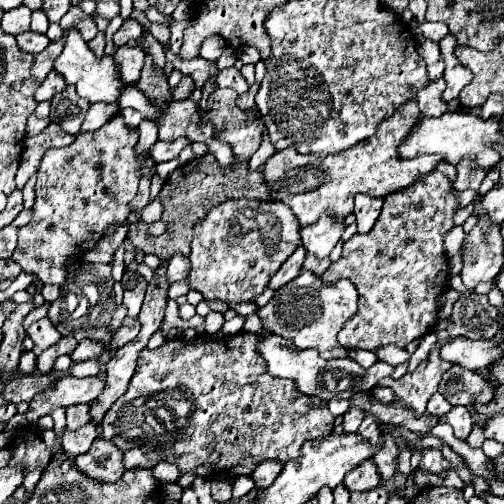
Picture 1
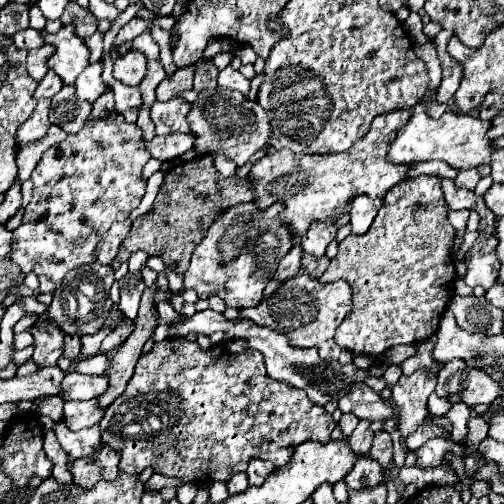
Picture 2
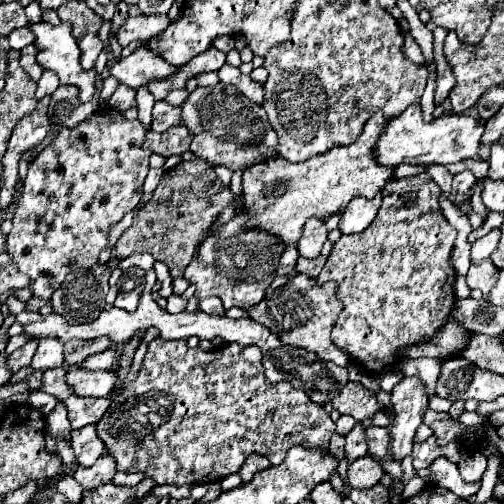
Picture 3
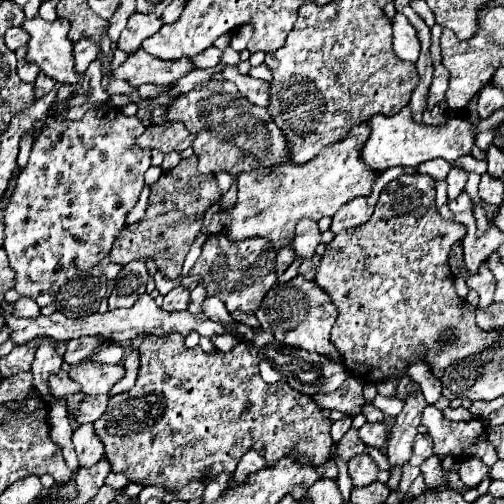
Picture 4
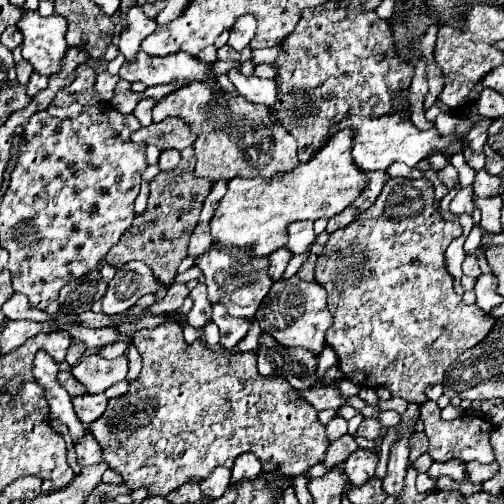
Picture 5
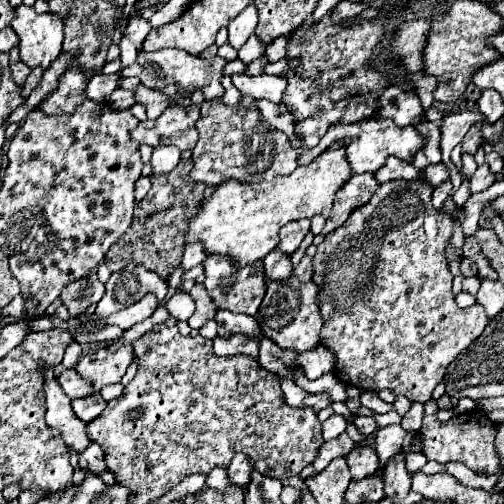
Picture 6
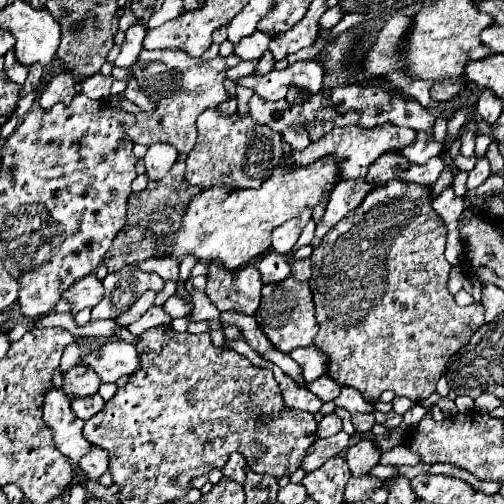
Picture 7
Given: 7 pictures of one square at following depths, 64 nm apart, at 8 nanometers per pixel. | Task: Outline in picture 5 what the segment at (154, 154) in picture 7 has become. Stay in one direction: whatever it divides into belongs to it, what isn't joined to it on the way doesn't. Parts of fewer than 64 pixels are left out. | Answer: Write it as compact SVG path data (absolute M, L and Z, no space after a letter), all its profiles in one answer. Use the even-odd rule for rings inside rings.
M164 150L162 152L162 156L160 156L160 162L158 162L158 166L160 166L160 170L172 170L172 168L176 168L178 166L178 162L180 162L180 152L178 150Z

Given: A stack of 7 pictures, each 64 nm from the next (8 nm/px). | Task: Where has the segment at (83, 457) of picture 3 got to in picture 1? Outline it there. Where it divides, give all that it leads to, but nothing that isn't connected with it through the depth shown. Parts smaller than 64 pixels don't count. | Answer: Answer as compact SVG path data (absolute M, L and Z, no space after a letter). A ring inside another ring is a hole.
M86 424L84 428L78 428L78 430L66 430L62 440L64 440L64 450L68 456L78 456L78 454L84 454L90 450L92 442L96 440L98 432L96 432L96 426L94 424Z

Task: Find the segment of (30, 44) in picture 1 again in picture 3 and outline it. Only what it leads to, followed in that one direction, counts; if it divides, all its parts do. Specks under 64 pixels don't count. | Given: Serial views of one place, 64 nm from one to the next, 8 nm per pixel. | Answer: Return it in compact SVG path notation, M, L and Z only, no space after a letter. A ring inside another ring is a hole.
M18 28L18 30L14 30L14 32L8 36L8 40L10 40L10 46L12 46L14 50L22 50L22 48L34 44L34 36L32 36L30 28Z

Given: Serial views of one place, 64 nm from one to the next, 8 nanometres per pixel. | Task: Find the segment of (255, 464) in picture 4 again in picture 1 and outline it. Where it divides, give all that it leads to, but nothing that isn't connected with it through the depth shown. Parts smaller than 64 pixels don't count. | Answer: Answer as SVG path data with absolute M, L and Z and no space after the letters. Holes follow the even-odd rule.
M266 460L266 462L258 464L254 474L252 474L256 486L258 488L268 488L268 484L272 484L272 480L276 480L276 474L280 474L280 468L284 468L284 466L276 460Z

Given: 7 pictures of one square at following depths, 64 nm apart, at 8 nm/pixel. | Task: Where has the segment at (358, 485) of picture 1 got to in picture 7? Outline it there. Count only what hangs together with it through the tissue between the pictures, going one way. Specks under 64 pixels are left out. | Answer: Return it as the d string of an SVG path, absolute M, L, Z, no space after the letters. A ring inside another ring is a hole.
M360 440L346 452L346 462L350 466L352 476L368 474L378 464L378 460L380 460L380 450L374 446L372 440Z

